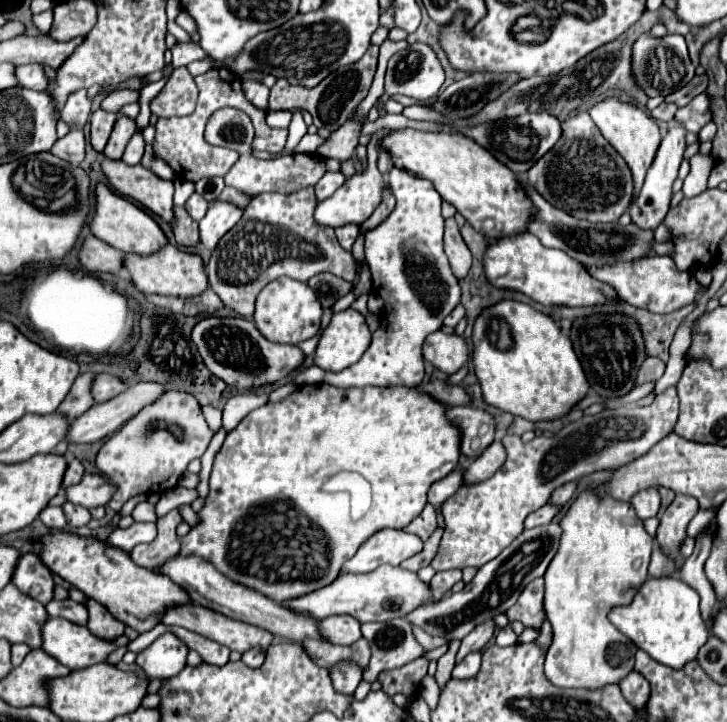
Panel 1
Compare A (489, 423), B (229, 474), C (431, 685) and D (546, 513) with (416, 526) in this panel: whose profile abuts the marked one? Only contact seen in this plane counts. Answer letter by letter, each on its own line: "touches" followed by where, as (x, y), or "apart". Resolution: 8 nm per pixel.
A: apart
B: touches (416, 516)
C: apart
D: apart

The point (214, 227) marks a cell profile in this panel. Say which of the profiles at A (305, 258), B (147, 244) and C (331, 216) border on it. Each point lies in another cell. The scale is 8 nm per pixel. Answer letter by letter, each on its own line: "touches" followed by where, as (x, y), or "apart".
A: touches (227, 231)
B: apart
C: apart

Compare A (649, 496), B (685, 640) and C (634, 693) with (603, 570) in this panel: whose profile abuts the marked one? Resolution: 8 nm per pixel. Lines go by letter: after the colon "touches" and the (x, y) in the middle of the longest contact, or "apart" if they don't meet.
A: touches (635, 511)
B: touches (620, 606)
C: touches (625, 676)

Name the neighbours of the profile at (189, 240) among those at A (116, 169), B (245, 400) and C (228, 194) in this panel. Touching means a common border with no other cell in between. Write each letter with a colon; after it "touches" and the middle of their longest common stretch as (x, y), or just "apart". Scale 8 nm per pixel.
A: touches (174, 215)
B: apart
C: apart

